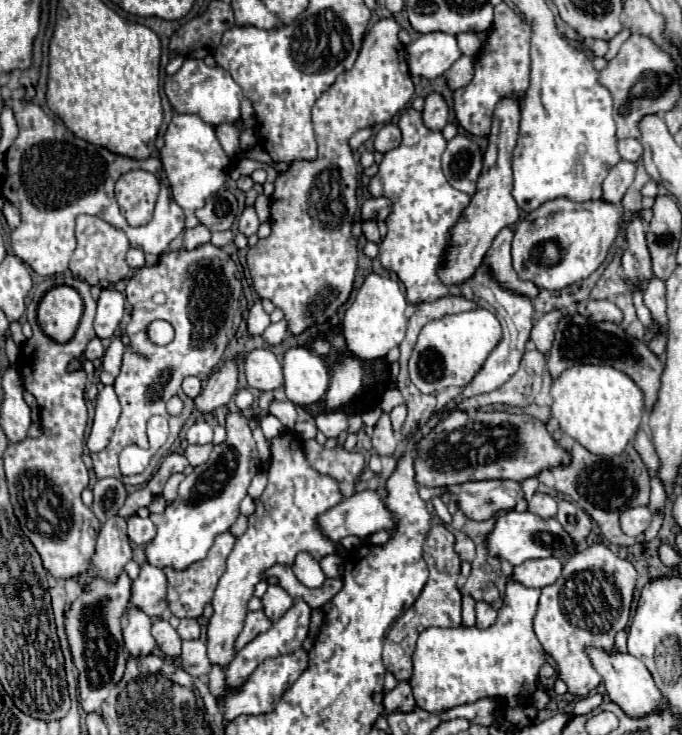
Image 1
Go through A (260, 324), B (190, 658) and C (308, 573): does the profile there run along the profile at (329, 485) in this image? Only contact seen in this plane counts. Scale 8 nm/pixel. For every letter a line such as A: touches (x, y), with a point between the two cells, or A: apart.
A: apart
B: touches (207, 655)
C: touches (304, 551)

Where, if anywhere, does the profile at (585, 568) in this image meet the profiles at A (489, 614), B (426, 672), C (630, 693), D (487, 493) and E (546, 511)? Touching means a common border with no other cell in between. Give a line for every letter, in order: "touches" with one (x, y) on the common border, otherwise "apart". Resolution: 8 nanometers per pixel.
A: apart
B: touches (533, 625)
C: touches (590, 660)
D: apart
E: apart

